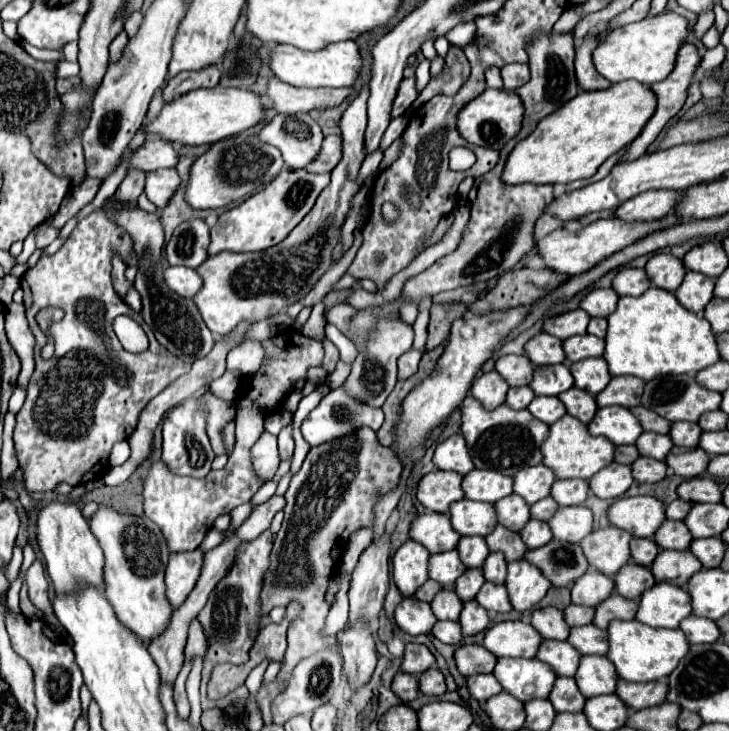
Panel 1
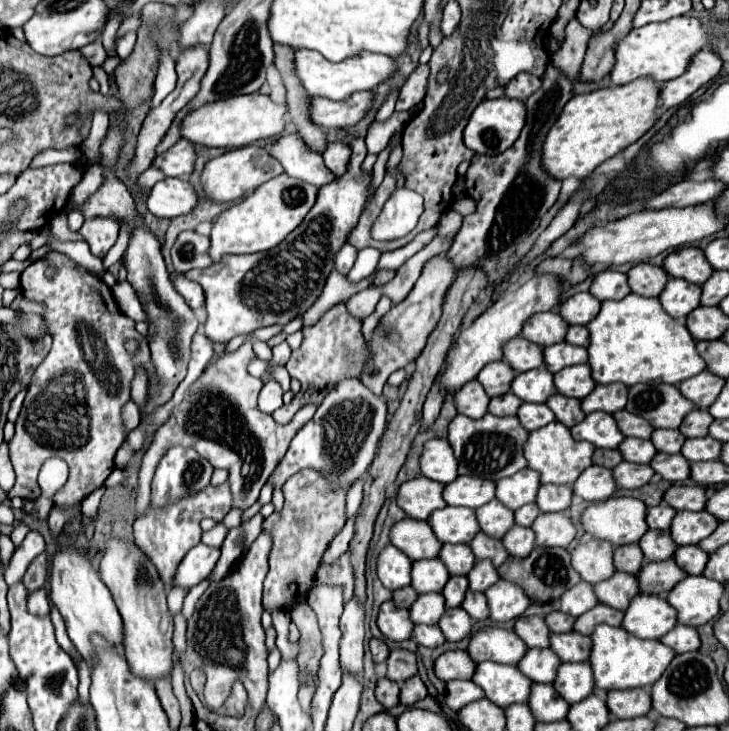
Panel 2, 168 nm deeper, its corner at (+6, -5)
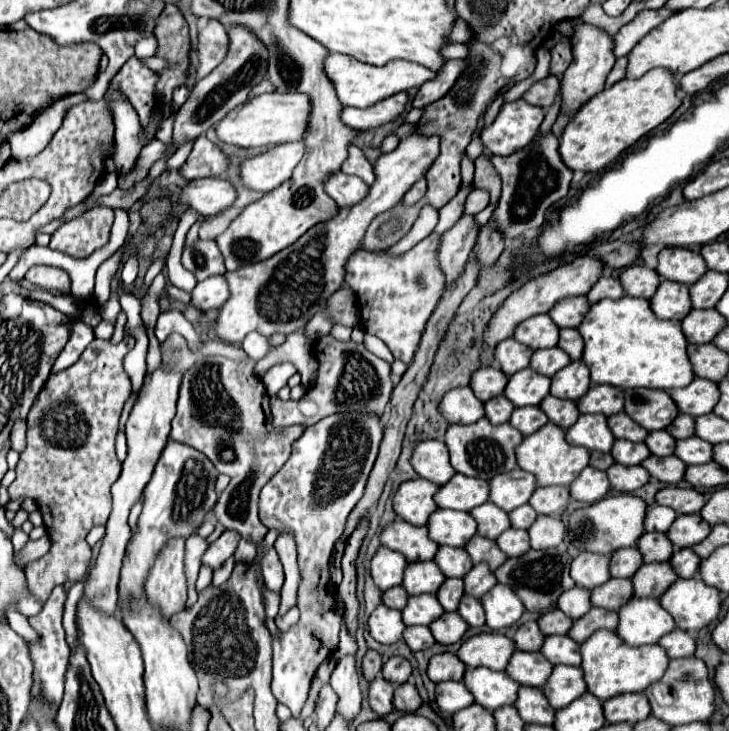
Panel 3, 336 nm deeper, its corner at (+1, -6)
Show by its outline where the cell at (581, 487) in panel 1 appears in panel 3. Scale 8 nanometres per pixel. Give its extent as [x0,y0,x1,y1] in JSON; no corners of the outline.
[529,486,569,516]

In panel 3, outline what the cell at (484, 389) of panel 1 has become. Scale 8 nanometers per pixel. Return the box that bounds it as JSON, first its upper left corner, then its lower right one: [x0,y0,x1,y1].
[439,386,483,424]

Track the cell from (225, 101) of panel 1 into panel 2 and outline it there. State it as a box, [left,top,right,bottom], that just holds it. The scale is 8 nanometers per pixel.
[180,93,284,149]

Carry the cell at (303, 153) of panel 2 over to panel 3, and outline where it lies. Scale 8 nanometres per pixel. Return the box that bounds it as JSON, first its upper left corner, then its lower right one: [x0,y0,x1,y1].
[325,172,369,208]

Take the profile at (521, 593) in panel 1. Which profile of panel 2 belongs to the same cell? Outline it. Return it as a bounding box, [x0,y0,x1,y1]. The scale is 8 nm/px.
[484,579,532,621]

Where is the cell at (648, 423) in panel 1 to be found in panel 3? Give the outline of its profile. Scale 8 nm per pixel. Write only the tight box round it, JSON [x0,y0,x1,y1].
[607,412,647,442]

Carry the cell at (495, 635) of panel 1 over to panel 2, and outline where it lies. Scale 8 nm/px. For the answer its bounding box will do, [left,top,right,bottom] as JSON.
[468,627,528,665]

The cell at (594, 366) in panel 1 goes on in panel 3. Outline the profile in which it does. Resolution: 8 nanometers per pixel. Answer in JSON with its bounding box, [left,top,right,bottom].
[549,360,591,400]

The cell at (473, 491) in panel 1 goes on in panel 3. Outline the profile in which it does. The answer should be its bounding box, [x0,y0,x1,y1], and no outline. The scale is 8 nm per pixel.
[435,474,489,512]

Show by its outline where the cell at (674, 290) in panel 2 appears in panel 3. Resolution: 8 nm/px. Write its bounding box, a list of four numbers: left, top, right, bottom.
[649,280,691,322]

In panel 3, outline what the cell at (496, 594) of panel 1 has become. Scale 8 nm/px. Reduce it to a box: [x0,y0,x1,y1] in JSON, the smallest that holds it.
[457,596,485,626]

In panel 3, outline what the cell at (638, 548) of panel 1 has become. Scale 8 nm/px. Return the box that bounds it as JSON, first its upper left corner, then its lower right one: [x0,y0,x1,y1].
[609,548,643,578]

